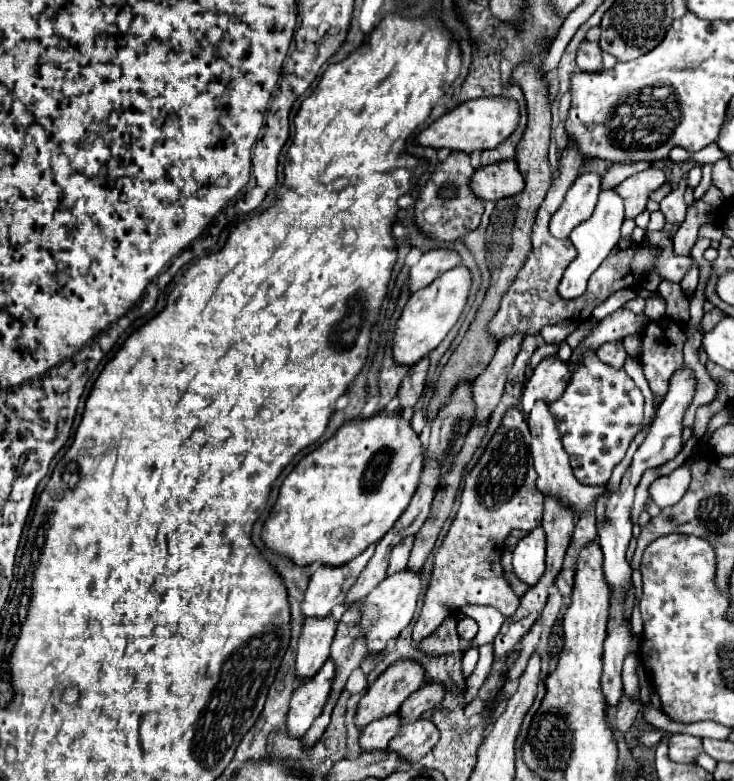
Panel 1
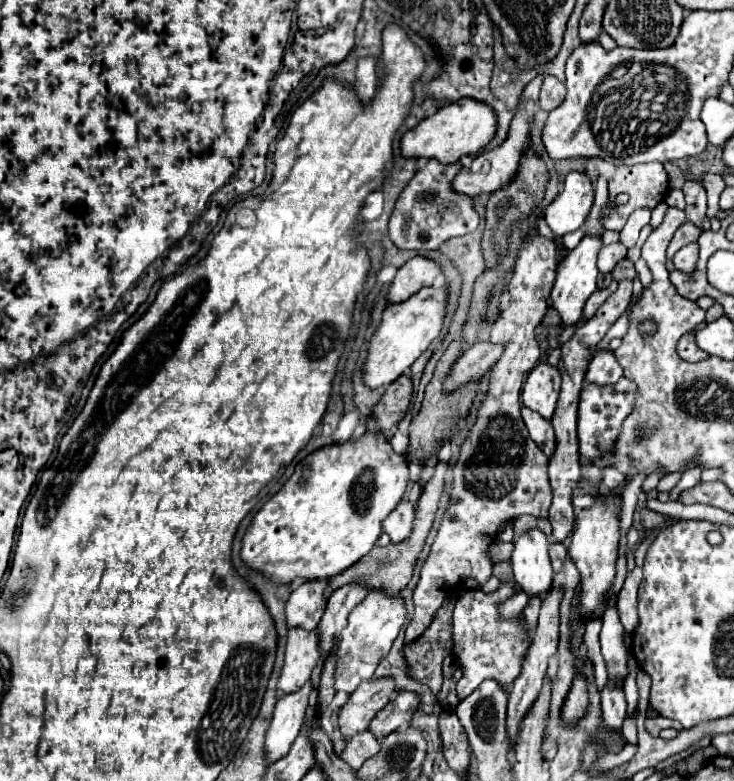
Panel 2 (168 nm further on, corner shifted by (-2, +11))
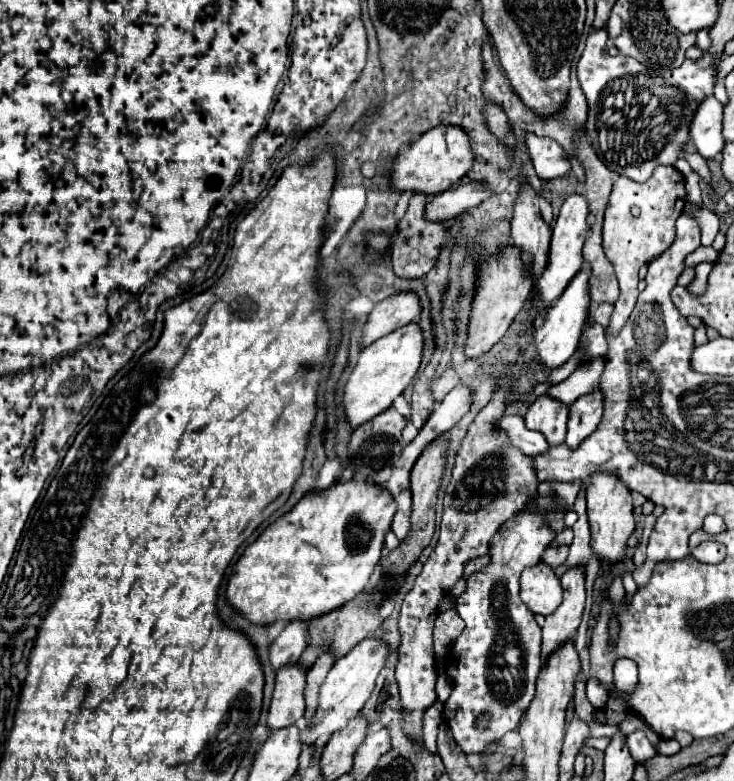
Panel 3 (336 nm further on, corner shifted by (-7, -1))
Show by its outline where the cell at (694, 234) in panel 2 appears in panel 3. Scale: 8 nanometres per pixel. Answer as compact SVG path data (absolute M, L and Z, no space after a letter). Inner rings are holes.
M699 247L699 249L695 249L687 259L685 259L685 265L687 267L695 267L695 265L699 265L699 263L713 263L715 261L715 257L717 257L717 251L713 249L713 247Z

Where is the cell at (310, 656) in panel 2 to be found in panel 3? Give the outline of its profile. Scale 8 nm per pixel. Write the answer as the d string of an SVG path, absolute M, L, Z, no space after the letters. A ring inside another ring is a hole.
M299 663L293 667L279 669L267 715L269 731L293 725L303 717L305 713L303 689L305 689L305 669Z

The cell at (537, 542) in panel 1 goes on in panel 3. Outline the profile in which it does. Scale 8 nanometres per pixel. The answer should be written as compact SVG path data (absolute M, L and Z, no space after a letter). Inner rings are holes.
M545 563L529 567L521 573L521 601L531 613L549 615L561 603L561 583L553 569Z

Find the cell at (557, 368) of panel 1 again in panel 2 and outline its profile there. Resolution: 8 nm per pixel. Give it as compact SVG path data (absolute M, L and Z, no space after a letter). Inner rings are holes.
M538 363L526 377L522 385L522 403L524 407L540 413L544 419L550 419L560 393L558 367L548 363Z

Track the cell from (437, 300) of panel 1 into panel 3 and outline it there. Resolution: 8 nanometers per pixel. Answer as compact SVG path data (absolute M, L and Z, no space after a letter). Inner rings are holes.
M409 323L395 333L381 337L361 351L361 357L349 375L343 389L343 411L351 429L371 421L387 407L391 407L393 399L403 393L403 389L413 381L423 355L423 335L417 323Z

